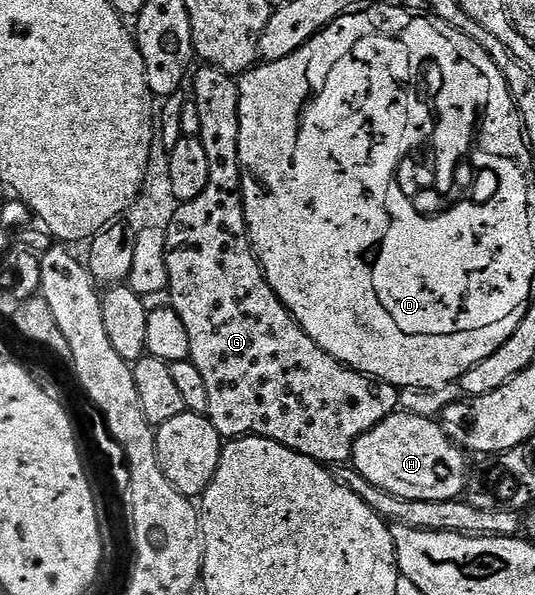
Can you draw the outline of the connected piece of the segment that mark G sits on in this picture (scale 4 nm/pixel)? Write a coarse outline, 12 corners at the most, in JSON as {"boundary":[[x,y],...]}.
{"boundary":[[195,76],[209,182],[170,307],[224,441],[348,463],[399,389],[335,360],[251,249],[239,81]]}

